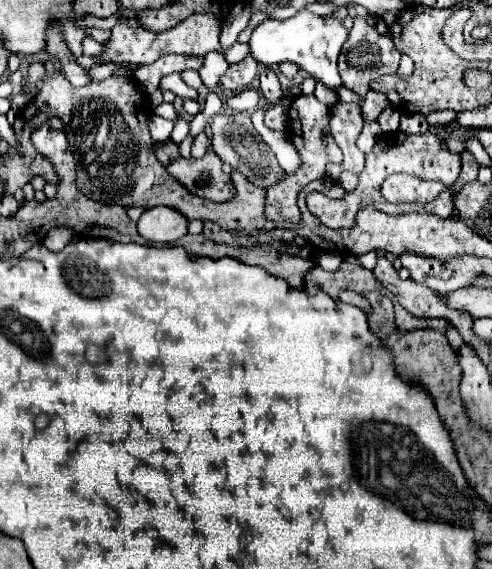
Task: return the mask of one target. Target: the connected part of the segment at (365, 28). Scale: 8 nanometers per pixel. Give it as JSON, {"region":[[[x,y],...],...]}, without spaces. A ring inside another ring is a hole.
{"region":[[[357,16],[353,22],[353,28],[349,30],[349,36],[341,48],[339,54],[339,74],[343,76],[343,84],[365,98],[369,92],[369,82],[383,74],[395,74],[399,68],[399,50],[393,46],[391,34],[387,24],[381,16]]]}

